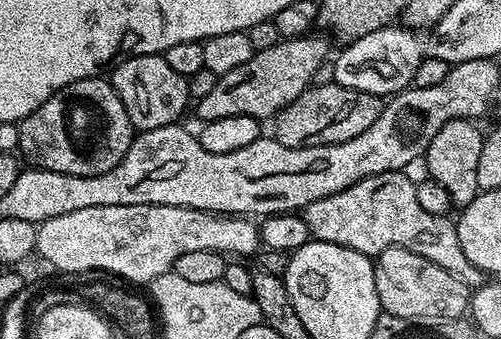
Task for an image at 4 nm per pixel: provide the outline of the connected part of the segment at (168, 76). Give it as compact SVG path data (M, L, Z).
M162 55L128 56L126 60L118 61L110 72L109 79L113 90L117 90L117 98L125 102L131 124L139 132L157 130L161 126L176 123L180 119L179 115L189 105L187 77L179 76L177 70L172 70Z

